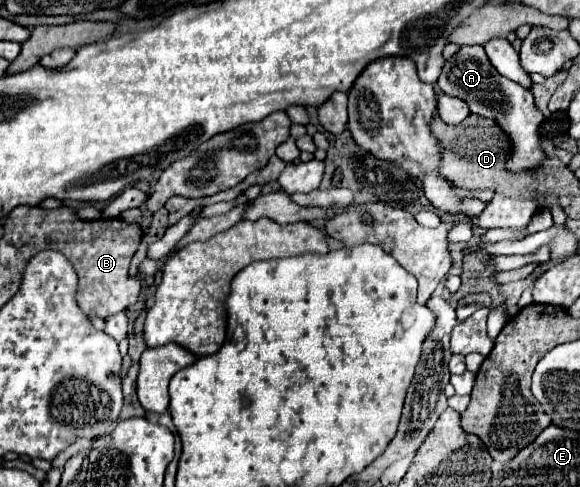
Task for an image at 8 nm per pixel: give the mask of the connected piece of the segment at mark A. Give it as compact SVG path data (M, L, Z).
M463 45L443 67L443 73L437 81L437 87L453 97L463 99L471 113L493 117L507 135L511 135L513 141L513 155L507 167L515 173L533 169L541 165L545 153L541 149L541 137L539 137L539 125L543 121L541 111L533 103L533 95L529 89L521 87L519 83L513 83L511 79L497 73L497 69L489 63L485 49L481 45Z

